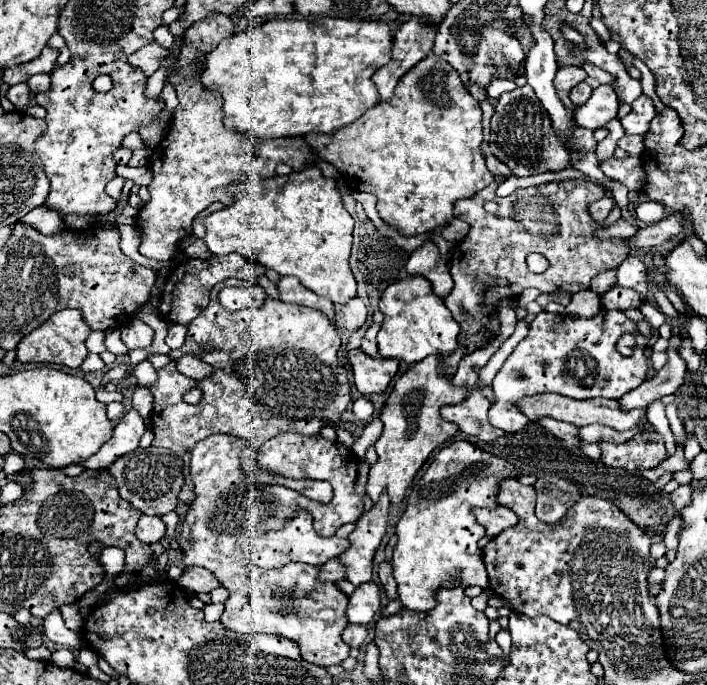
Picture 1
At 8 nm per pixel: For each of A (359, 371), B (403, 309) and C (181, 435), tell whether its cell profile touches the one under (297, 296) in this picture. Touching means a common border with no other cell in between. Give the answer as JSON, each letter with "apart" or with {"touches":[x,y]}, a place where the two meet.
{"A":"apart","B":"apart","C":{"touches":[308,307]}}

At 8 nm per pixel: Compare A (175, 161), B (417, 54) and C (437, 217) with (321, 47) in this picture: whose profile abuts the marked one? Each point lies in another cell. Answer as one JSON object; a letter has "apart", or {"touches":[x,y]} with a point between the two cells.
{"A":{"touches":[234,129]},"B":{"touches":[380,67]},"C":{"touches":[344,125]}}

